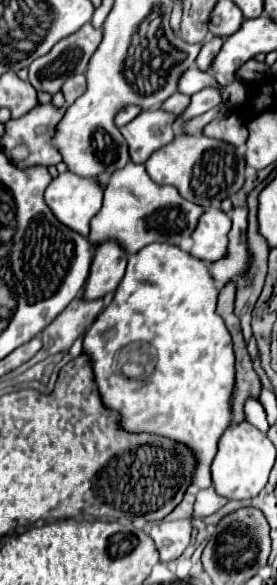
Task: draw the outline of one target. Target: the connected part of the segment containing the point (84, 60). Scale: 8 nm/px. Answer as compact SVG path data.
M85 23L79 31L71 33L69 37L61 39L59 43L55 43L55 47L47 55L35 59L35 63L29 65L29 81L39 91L57 93L61 89L61 85L65 83L65 79L69 79L71 75L87 71L87 63L89 63L89 59L95 53L99 43L101 43L101 29L95 29L91 23Z

